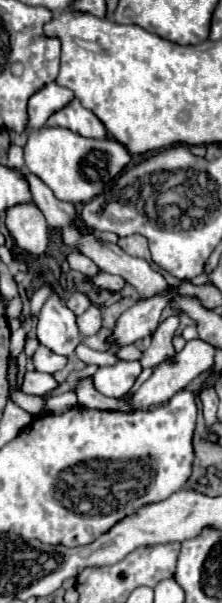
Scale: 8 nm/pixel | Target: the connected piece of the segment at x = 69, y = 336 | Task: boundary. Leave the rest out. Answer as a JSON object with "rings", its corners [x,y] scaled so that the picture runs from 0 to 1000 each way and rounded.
{"rings":[[[248,488],[221,491],[176,517],[167,561],[194,574],[275,590],[329,590],[338,577],[374,564],[338,537],[338,521],[293,511]]]}

